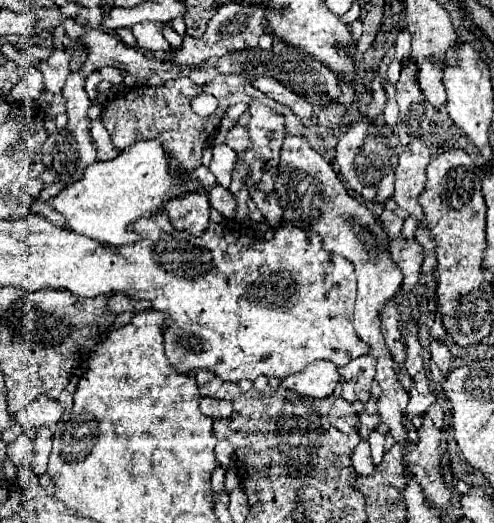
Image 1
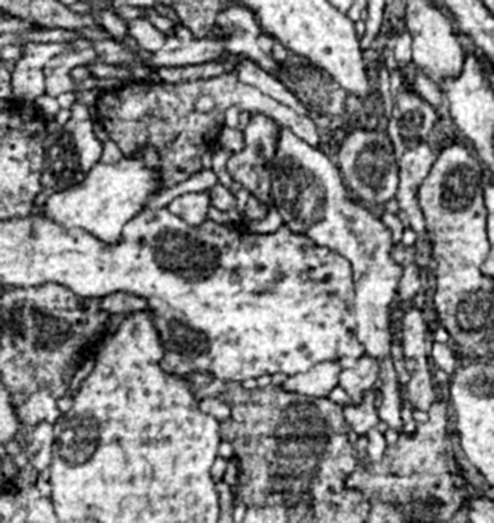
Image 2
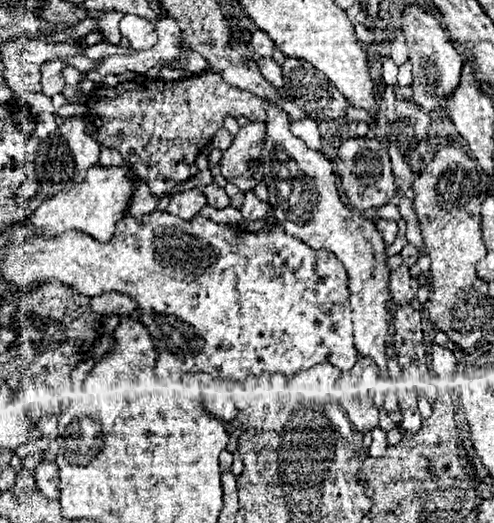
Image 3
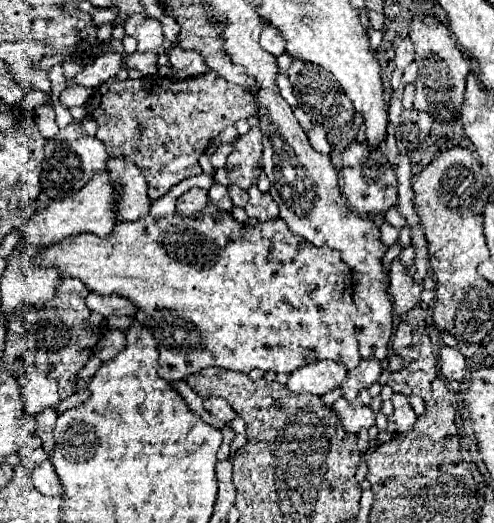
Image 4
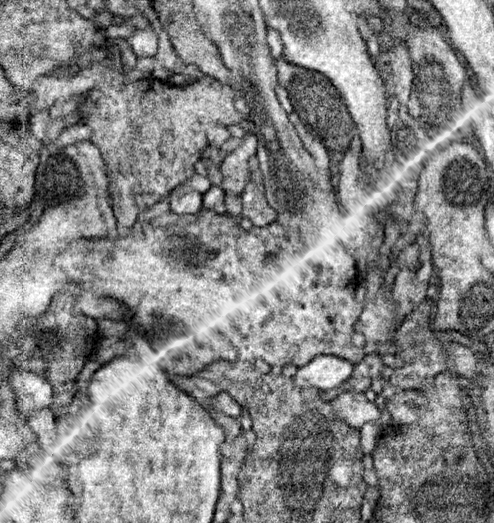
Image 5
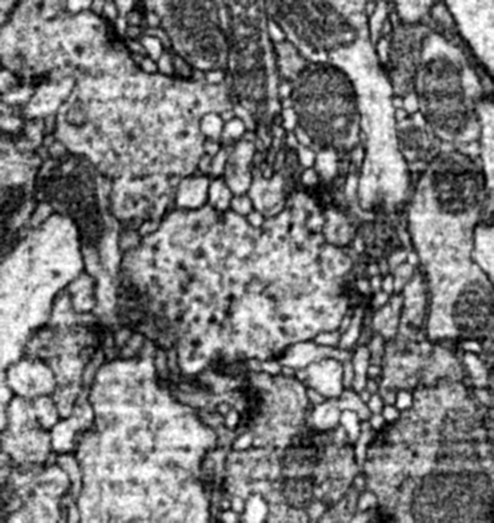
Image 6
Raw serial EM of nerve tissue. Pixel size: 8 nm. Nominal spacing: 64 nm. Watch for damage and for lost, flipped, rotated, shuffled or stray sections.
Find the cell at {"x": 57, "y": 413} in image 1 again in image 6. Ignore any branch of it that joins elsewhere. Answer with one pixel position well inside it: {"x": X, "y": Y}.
{"x": 29, "y": 378}

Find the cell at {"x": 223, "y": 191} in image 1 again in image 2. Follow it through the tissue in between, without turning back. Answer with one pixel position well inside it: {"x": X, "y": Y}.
{"x": 224, "y": 200}

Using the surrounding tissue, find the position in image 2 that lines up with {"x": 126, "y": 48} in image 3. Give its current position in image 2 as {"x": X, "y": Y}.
{"x": 131, "y": 48}

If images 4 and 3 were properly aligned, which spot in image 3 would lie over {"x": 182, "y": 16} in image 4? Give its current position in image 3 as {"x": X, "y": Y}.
{"x": 177, "y": 16}

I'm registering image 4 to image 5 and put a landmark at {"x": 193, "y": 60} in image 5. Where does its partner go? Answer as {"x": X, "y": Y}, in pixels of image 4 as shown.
{"x": 198, "y": 56}

